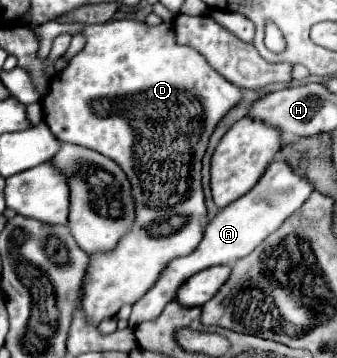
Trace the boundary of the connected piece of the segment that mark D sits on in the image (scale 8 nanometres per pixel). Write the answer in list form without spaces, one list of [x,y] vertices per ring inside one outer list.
[[[120,19],[120,21],[106,21],[106,23],[100,23],[100,25],[86,25],[84,27],[84,35],[86,35],[86,47],[78,55],[74,55],[70,59],[68,67],[62,73],[52,77],[50,93],[42,99],[42,111],[44,111],[44,121],[48,123],[50,131],[60,141],[82,145],[82,147],[88,147],[92,151],[98,151],[98,153],[110,157],[112,161],[116,161],[122,167],[122,171],[128,175],[128,179],[132,183],[132,195],[134,195],[134,201],[136,201],[136,223],[134,223],[132,231],[126,237],[120,239],[120,243],[118,243],[118,247],[114,251],[92,255],[90,257],[90,267],[86,271],[88,283],[86,283],[86,295],[84,295],[84,311],[86,311],[88,321],[98,325],[102,319],[114,317],[122,305],[134,305],[140,297],[144,297],[146,291],[154,287],[154,283],[158,281],[158,277],[164,273],[164,269],[168,267],[168,263],[172,259],[190,255],[198,247],[198,243],[202,241],[204,227],[206,227],[206,217],[208,217],[206,203],[204,203],[204,191],[202,191],[202,157],[206,153],[208,139],[214,133],[216,125],[224,119],[224,115],[232,107],[236,107],[240,103],[242,93],[240,93],[240,89],[236,85],[232,85],[220,73],[216,73],[206,63],[204,55],[200,55],[192,47],[180,47],[178,43],[174,43],[174,31],[172,31],[171,23],[162,22],[158,27],[146,27],[142,31],[142,21]]]

